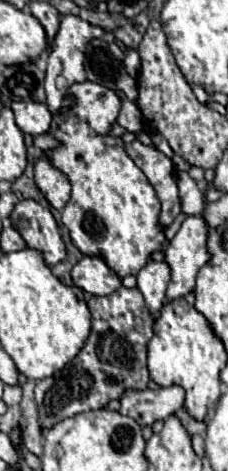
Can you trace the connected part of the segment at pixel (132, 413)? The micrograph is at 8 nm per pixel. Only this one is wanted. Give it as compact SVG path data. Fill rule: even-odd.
M161 387L157 391L127 391L121 399L121 415L135 419L139 425L153 425L159 419L171 417L183 407L185 389L183 387Z

